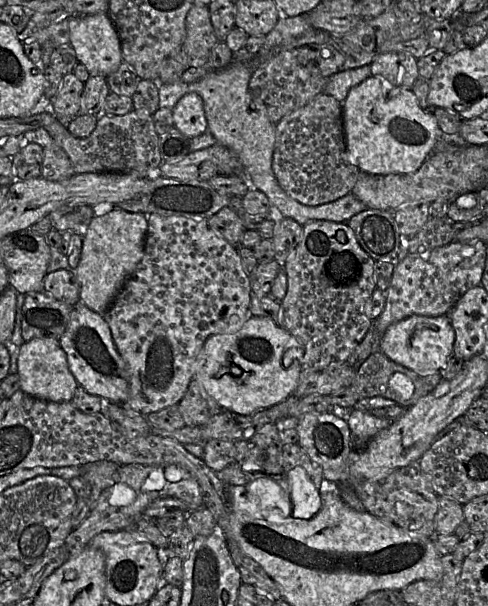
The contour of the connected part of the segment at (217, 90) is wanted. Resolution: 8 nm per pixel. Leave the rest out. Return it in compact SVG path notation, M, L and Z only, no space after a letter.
M232 62L221 70L211 70L202 79L185 83L176 81L159 86L159 108L173 109L176 103L187 93L195 92L204 102L208 130L218 144L231 150L242 164L243 177L247 177L252 189L262 191L269 199L278 218L291 218L302 226L312 220L327 220L347 223L354 215L367 209L352 193L333 202L318 206L304 205L291 198L279 185L272 169L276 141L276 124L259 112L249 88L249 81L255 68L247 62Z

